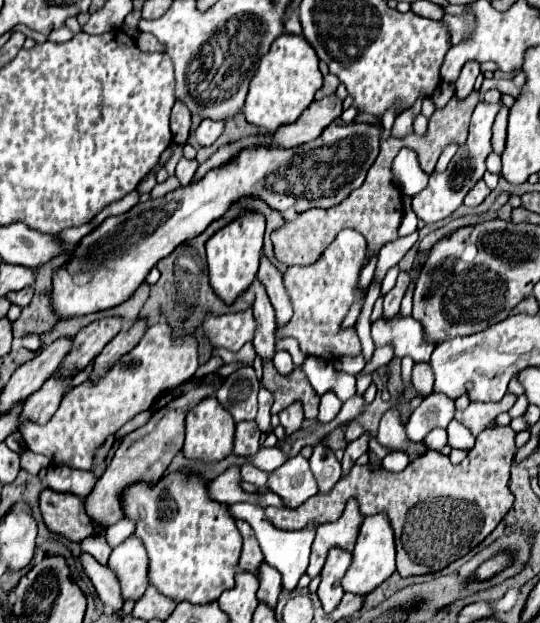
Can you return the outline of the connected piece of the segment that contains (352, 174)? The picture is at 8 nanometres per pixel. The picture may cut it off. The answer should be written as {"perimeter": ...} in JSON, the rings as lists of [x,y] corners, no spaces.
{"perimeter":[[[330,124],[316,140],[290,150],[264,148],[264,146],[244,148],[234,160],[210,170],[202,180],[184,188],[176,188],[174,192],[168,192],[164,198],[138,202],[128,212],[106,218],[100,226],[96,226],[90,234],[86,234],[74,248],[72,252],[74,256],[64,266],[56,268],[56,274],[52,276],[52,308],[56,310],[56,314],[60,314],[60,318],[74,318],[118,306],[136,292],[136,288],[146,280],[148,272],[156,266],[160,258],[168,256],[178,244],[202,234],[212,220],[220,218],[228,210],[228,206],[242,196],[260,196],[280,212],[288,208],[306,212],[310,208],[332,208],[340,204],[344,198],[350,196],[352,190],[362,186],[368,168],[378,156],[378,144],[380,144],[380,130],[376,126]]]}

